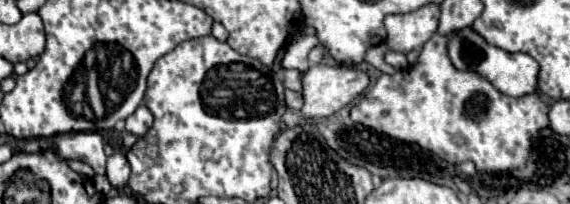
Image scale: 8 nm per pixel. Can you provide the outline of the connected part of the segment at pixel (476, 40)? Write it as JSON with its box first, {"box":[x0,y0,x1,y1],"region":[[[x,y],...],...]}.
{"box":[449,28,539,98],"region":[[[471,28],[449,34],[449,56],[459,70],[477,70],[479,74],[485,74],[485,78],[489,78],[489,82],[493,82],[507,96],[521,98],[521,96],[537,92],[539,64],[535,58],[531,58],[529,54],[511,54],[501,48],[489,46],[485,38],[481,38]]]}

